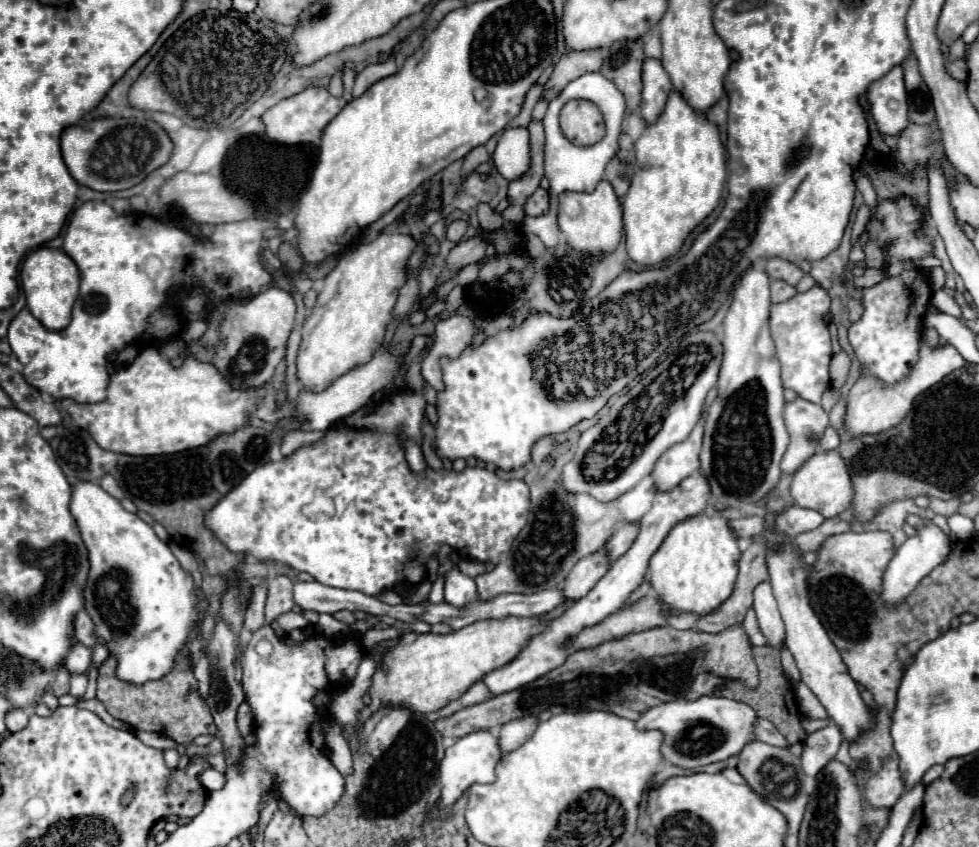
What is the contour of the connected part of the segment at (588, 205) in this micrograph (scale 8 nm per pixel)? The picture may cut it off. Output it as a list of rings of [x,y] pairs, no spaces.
[[[600,181],[592,193],[566,191],[558,195],[558,227],[568,245],[584,257],[602,259],[612,253],[622,239],[622,207],[610,183]]]

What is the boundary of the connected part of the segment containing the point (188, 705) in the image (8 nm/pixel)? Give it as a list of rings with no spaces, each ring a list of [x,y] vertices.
[[[184,647],[176,655],[170,673],[166,673],[156,681],[148,681],[144,685],[132,685],[116,677],[116,657],[110,655],[98,669],[96,699],[106,707],[106,711],[114,719],[128,723],[132,729],[162,733],[180,745],[190,743],[198,735],[214,735],[218,729],[214,725],[206,699],[198,693],[198,681],[192,673],[190,661],[192,661],[190,653]]]

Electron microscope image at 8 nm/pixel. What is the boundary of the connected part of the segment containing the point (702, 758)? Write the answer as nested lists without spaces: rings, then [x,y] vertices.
[[[700,697],[696,701],[670,701],[660,703],[646,711],[636,723],[642,729],[658,729],[664,733],[662,755],[674,765],[692,769],[710,765],[714,761],[724,761],[732,755],[738,755],[746,743],[754,741],[754,723],[756,711],[740,701],[726,697]]]

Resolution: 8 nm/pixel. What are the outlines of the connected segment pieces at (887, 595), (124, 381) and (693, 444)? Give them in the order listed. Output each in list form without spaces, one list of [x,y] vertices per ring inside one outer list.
[[[924,519],[924,525],[916,529],[916,535],[908,537],[898,547],[894,559],[890,561],[890,565],[884,573],[882,599],[886,599],[886,603],[890,603],[890,605],[904,601],[906,595],[910,595],[910,591],[920,583],[920,579],[926,577],[938,563],[942,563],[946,559],[946,555],[950,553],[950,547],[952,547],[952,539],[948,535],[944,535],[942,529],[938,525],[934,525],[930,519]]]
[[[148,347],[132,365],[112,375],[106,401],[76,403],[64,399],[62,407],[78,427],[86,427],[94,435],[94,441],[102,449],[126,455],[166,455],[208,445],[218,435],[230,435],[248,425],[268,385],[240,391],[212,363],[202,363],[194,355],[188,355],[182,367],[172,367],[154,347]]]
[[[704,419],[696,423],[692,433],[672,445],[662,459],[656,463],[652,477],[660,491],[670,491],[670,487],[676,487],[686,475],[692,475],[700,469],[700,451],[702,451],[702,437],[704,437]]]

